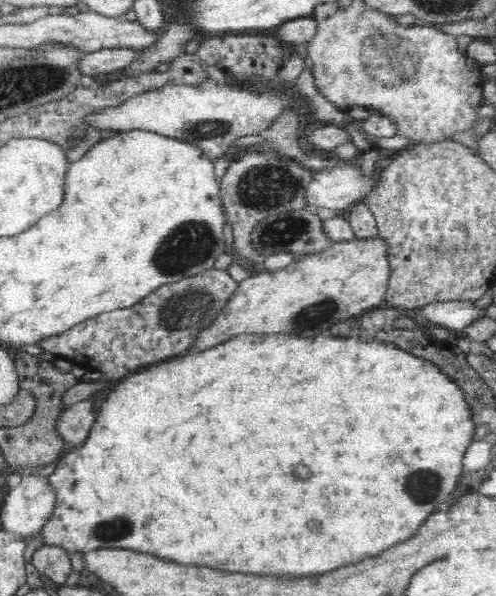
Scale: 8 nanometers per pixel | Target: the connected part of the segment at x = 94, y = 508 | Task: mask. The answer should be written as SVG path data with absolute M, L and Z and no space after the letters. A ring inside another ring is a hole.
M247 333L203 351L189 351L183 353L182 356L149 365L147 368L131 373L131 375L125 376L121 381L116 382L116 386L111 389L109 397L105 399L105 402L101 405L101 411L95 417L93 429L91 429L85 445L77 451L67 449L55 463L55 471L47 477L51 484L57 488L57 507L55 507L53 517L41 529L45 534L48 545L61 545L71 554L74 552L85 553L96 549L132 549L138 552L155 554L155 556L167 558L167 560L183 562L183 564L193 562L193 564L215 566L217 569L233 570L233 572L241 573L300 576L320 574L349 562L356 562L364 557L376 556L379 552L410 538L427 517L442 508L439 507L439 503L447 505L460 492L457 482L460 476L463 475L463 457L465 457L468 447L475 441L475 431L477 431L475 420L473 420L474 413L472 413L470 403L467 402L465 390L449 374L443 372L443 369L439 368L439 365L435 362L419 357L417 354L401 348L401 346L385 341L376 341L376 339L369 340L366 337L363 337L363 341L355 341L355 339L347 339L347 337L327 337L327 335L329 334L319 333L317 337L305 337L305 335L293 335L293 333ZM305 469L309 471L309 477L299 477L297 471L305 471ZM279 505L313 505L313 507L279 507Z

